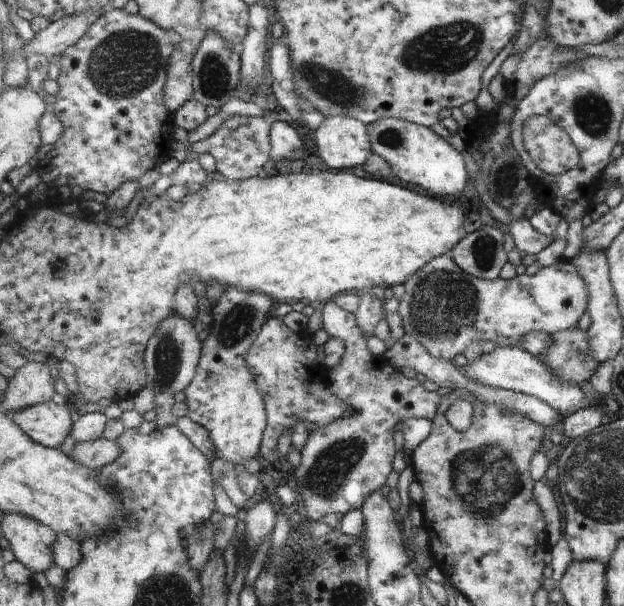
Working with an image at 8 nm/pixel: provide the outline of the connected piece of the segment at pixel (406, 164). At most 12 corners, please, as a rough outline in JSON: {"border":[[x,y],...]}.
{"border":[[369,125],[373,153],[398,179],[452,200],[471,178],[462,153],[430,128]]}

